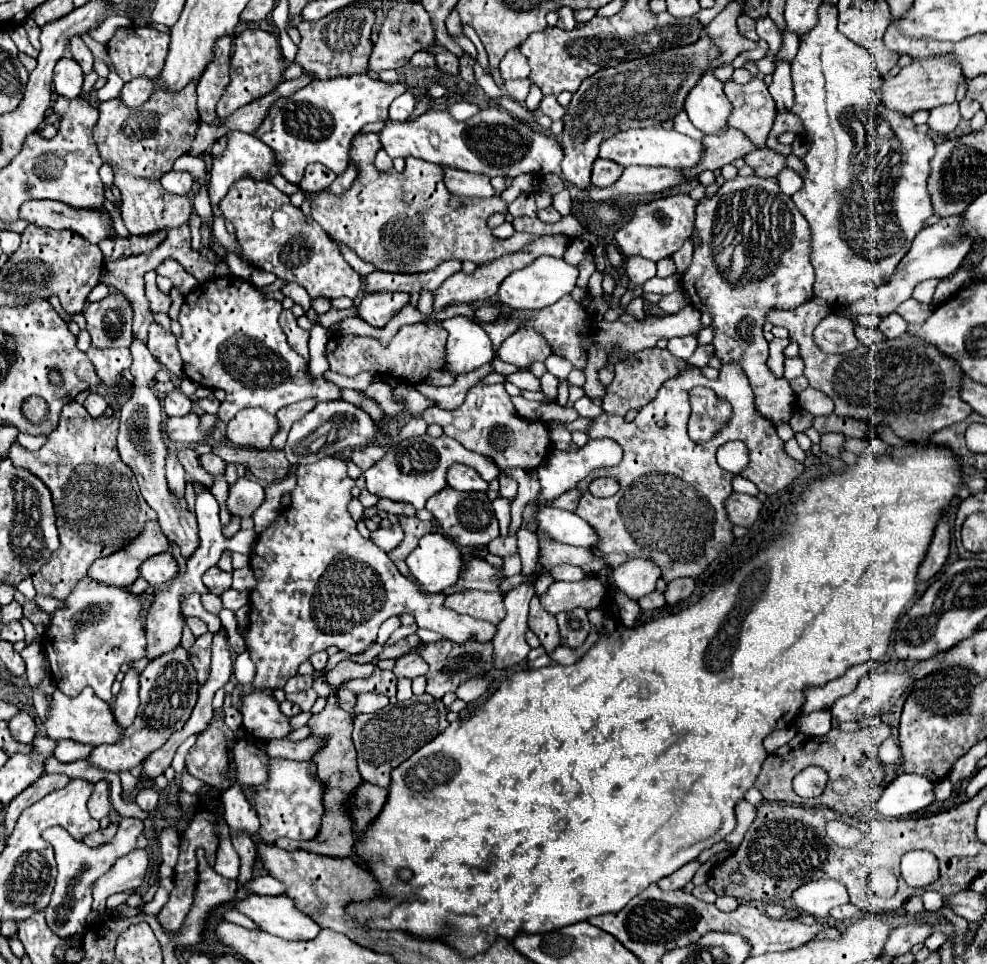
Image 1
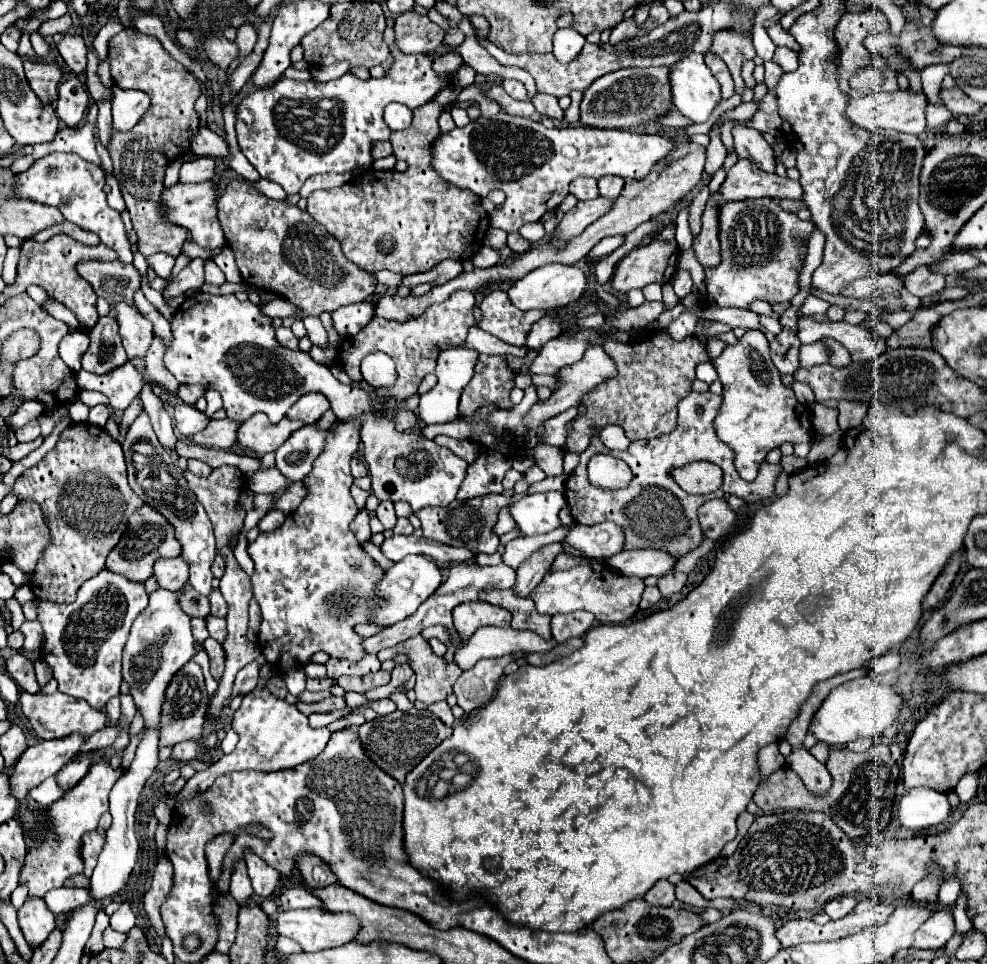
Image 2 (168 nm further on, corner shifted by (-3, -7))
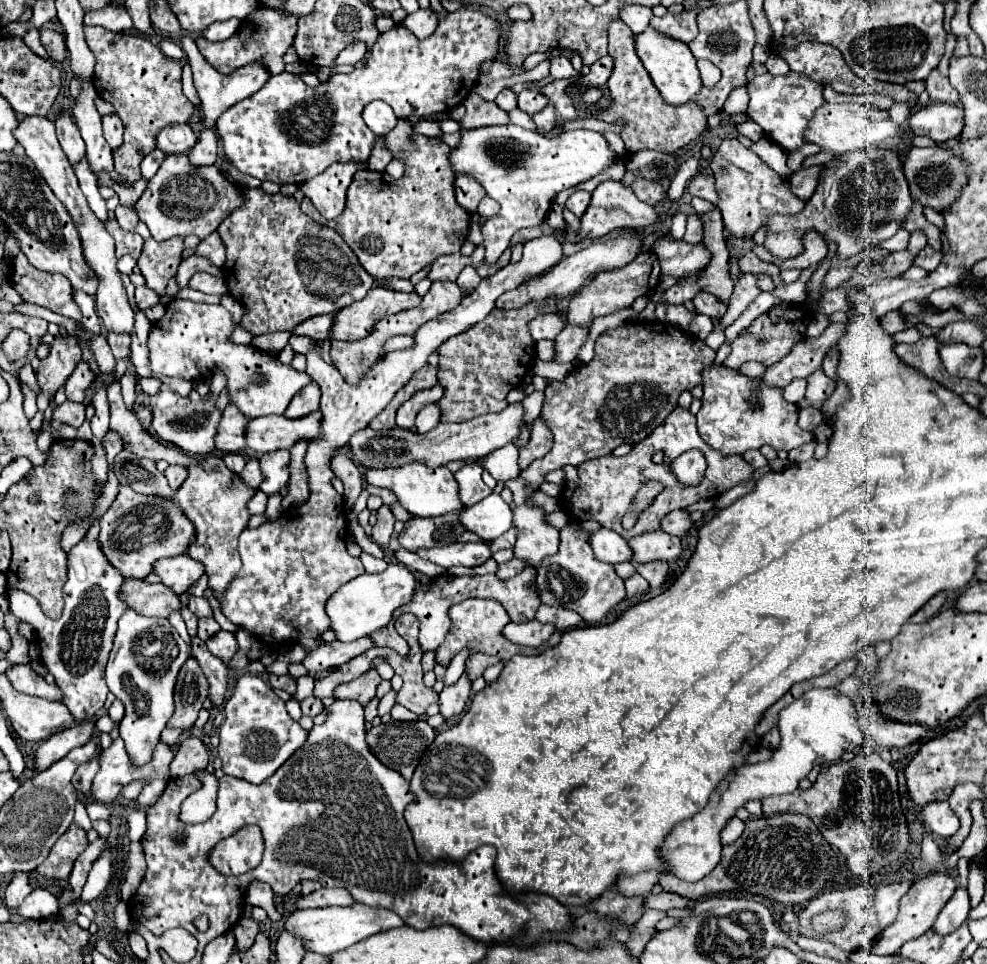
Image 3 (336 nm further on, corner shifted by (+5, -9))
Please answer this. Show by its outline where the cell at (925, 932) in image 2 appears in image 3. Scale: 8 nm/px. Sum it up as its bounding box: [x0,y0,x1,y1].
[933,886,971,934]

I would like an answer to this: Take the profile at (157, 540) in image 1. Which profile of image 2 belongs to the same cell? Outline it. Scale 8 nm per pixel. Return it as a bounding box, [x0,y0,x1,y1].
[107,504,181,582]

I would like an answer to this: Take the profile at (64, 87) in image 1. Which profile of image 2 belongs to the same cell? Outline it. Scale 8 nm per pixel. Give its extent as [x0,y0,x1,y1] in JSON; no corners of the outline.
[55,76,89,128]

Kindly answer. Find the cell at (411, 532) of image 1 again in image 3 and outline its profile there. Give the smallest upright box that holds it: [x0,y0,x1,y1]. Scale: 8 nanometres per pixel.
[371,506,395,544]

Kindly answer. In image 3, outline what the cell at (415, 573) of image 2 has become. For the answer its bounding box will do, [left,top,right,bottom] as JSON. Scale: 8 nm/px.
[325,562,415,642]

